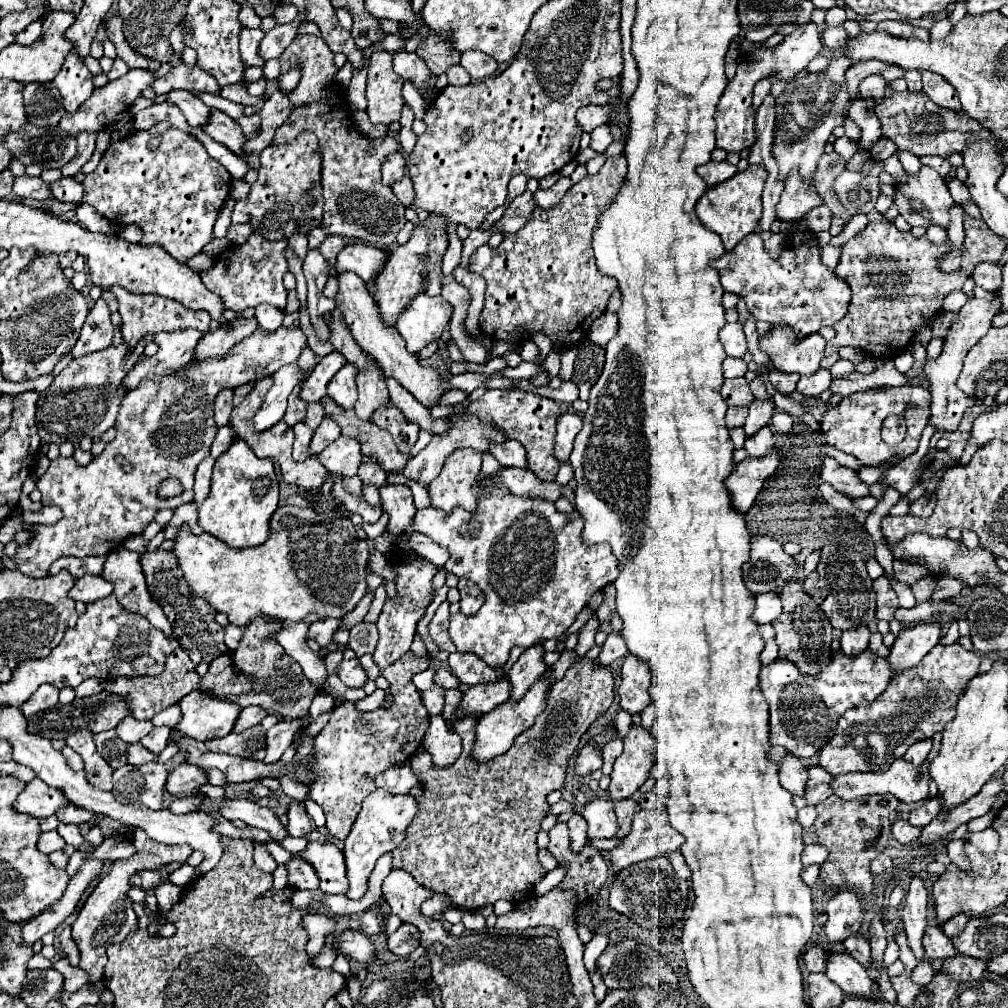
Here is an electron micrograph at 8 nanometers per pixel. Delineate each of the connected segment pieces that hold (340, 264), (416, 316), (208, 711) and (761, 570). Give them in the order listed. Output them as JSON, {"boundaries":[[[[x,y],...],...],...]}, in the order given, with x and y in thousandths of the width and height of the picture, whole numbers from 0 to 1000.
{"boundaries":[[[[344,243],[334,255],[334,271],[336,269],[350,269],[354,271],[362,281],[368,281],[372,273],[376,273],[382,267],[382,261],[386,257],[384,249],[378,249],[370,243]]],[[[414,293],[408,305],[404,305],[400,313],[396,313],[394,320],[396,332],[404,338],[404,348],[414,350],[416,346],[434,338],[443,326],[447,313],[449,303],[438,293]]],[[[197,686],[186,688],[178,695],[178,703],[180,715],[174,719],[174,723],[180,729],[197,735],[209,735],[227,729],[239,705],[239,701],[225,697],[219,691],[211,691]]],[[[755,531],[745,535],[745,555],[737,561],[737,576],[743,586],[773,590],[791,566],[793,559],[777,547],[775,539]]]]}

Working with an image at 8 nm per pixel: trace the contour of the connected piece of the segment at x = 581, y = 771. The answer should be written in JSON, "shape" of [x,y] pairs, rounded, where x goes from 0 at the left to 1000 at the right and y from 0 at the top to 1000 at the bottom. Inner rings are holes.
{"shape":[[[580,739],[576,747],[572,749],[572,769],[586,769],[588,765],[596,763],[598,759],[598,749],[596,749],[596,739]]]}

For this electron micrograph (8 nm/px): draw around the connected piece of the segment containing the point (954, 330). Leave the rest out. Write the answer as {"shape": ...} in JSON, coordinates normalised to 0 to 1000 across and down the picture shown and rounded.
{"shape":[[[961,297],[955,307],[951,309],[951,318],[945,320],[941,334],[936,338],[936,350],[932,356],[928,358],[920,358],[918,360],[918,376],[922,378],[922,388],[924,388],[924,416],[922,420],[930,426],[930,428],[947,428],[951,424],[951,418],[955,414],[955,410],[967,402],[967,396],[957,392],[953,386],[949,386],[949,374],[955,366],[955,356],[959,352],[959,348],[981,328],[983,324],[983,316],[991,311],[993,305],[993,297],[985,297],[985,299],[975,299],[975,297]]]}

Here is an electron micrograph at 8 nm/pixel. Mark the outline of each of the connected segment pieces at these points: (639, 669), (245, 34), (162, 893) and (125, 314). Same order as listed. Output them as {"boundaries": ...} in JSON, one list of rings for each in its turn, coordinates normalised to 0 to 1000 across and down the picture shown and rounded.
{"boundaries":[[[[628,650],[620,652],[616,662],[616,680],[612,684],[616,691],[616,703],[624,709],[634,709],[644,699],[644,674],[646,668]]],[[[241,29],[237,39],[239,39],[239,57],[241,57],[241,63],[243,64],[253,64],[253,66],[261,66],[263,61],[259,59],[257,55],[257,41],[261,39],[261,31],[259,29]]],[[[160,876],[156,882],[154,882],[154,890],[156,890],[156,896],[160,902],[170,902],[182,888],[182,882],[172,878],[172,876]]],[[[112,289],[118,297],[118,313],[122,316],[122,336],[128,340],[128,344],[134,344],[138,336],[158,330],[158,328],[178,328],[178,326],[197,326],[201,330],[207,328],[209,314],[203,309],[189,309],[182,305],[180,301],[174,301],[174,297],[166,295],[154,295],[154,293],[132,293],[128,289]]]]}

